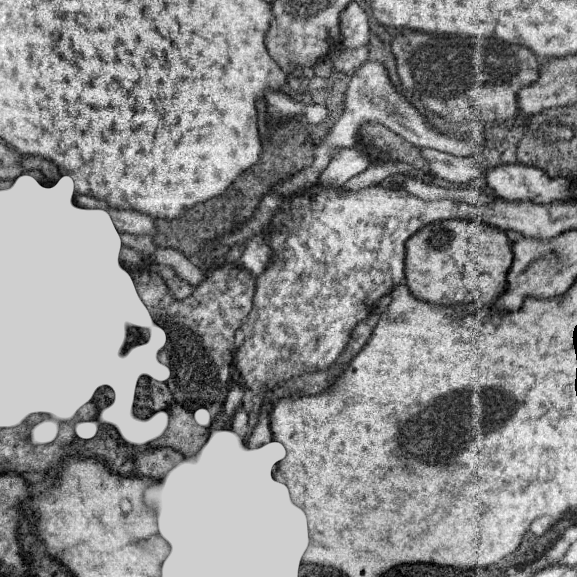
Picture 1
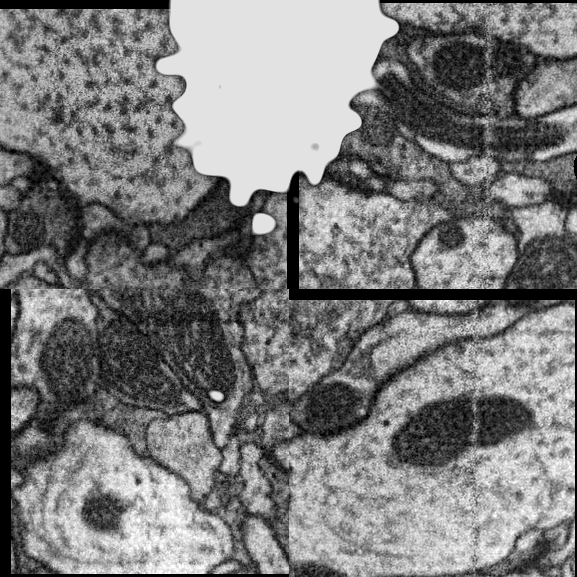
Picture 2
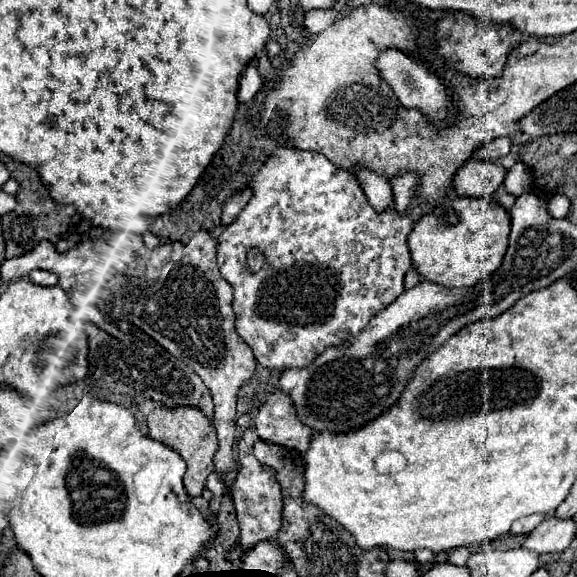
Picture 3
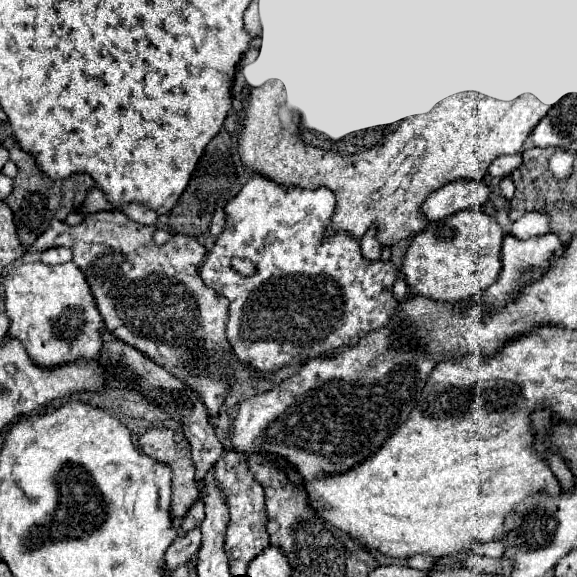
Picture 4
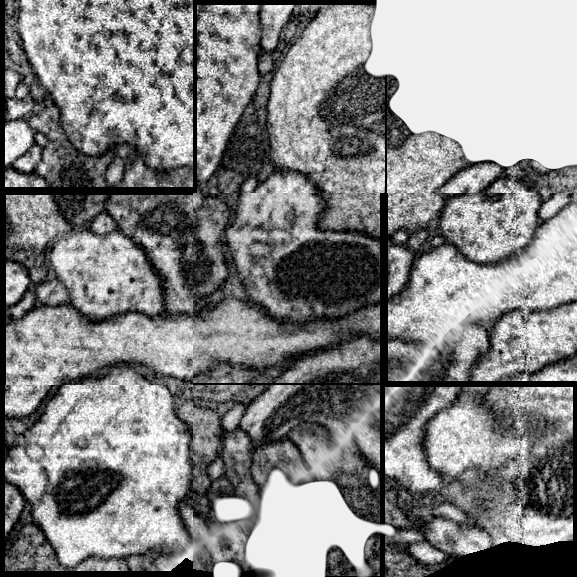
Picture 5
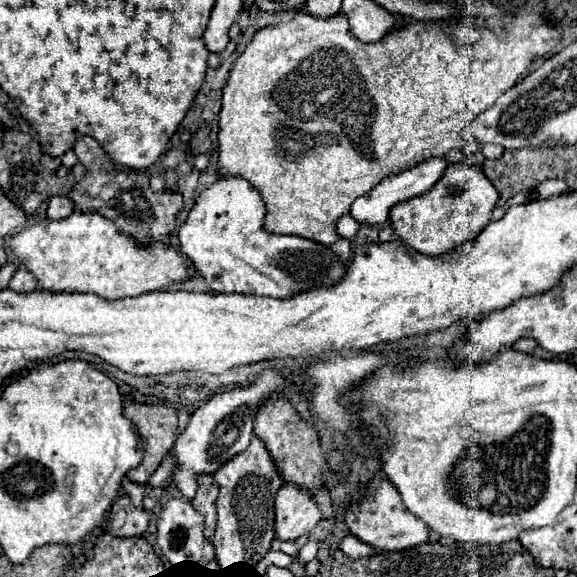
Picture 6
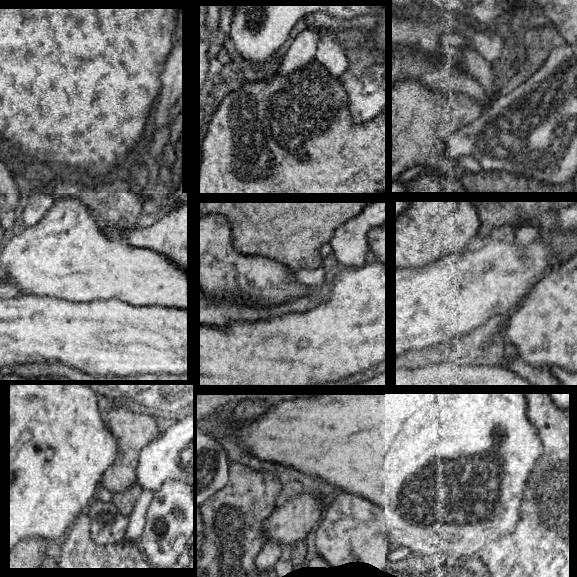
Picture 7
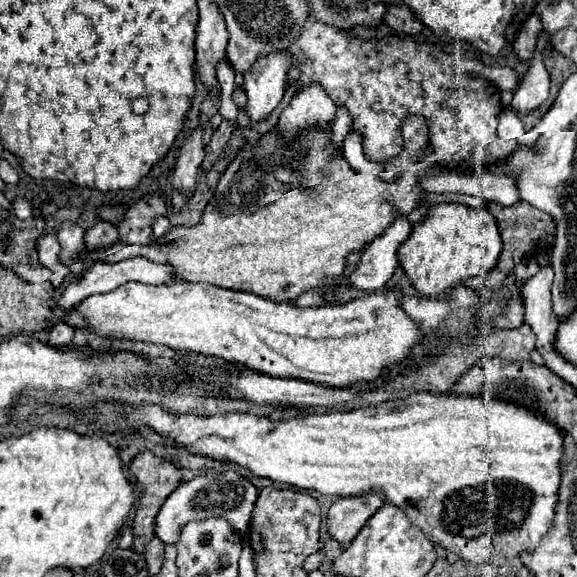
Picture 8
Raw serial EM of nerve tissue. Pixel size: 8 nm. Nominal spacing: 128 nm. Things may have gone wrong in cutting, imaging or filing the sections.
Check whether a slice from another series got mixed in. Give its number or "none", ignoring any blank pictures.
none

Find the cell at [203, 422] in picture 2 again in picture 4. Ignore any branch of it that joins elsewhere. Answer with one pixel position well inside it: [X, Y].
[170, 447]

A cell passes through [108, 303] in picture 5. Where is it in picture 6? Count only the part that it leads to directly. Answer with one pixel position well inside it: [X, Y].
[85, 253]

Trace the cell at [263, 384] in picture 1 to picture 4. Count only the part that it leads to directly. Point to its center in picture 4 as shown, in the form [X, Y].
[310, 294]

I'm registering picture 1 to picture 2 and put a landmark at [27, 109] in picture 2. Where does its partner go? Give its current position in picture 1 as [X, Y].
[29, 101]

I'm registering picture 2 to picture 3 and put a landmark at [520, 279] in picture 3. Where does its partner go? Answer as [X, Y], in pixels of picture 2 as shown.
[509, 306]

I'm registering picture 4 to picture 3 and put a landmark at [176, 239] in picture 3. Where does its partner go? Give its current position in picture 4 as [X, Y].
[179, 236]

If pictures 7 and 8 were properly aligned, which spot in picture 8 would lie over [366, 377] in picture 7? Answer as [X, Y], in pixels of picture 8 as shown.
[399, 398]

